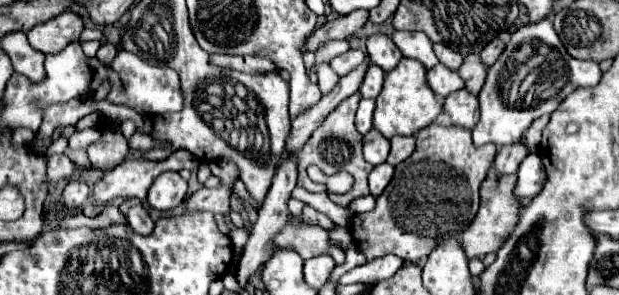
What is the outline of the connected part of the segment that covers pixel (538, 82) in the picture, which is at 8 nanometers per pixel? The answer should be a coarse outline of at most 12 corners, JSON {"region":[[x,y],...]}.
{"region":[[550,20],[518,28],[478,96],[476,146],[520,140],[600,82]]}

